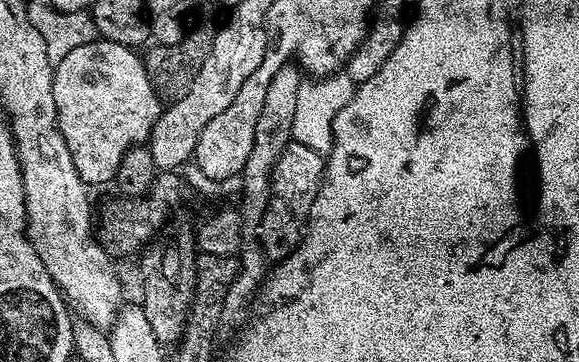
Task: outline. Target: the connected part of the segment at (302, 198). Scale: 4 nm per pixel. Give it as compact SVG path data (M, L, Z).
M294 142L283 150L272 175L272 191L275 193L275 206L270 206L263 214L260 237L266 257L270 261L280 262L301 244L305 230L309 227L311 206L321 189L325 178L326 157L307 146Z

